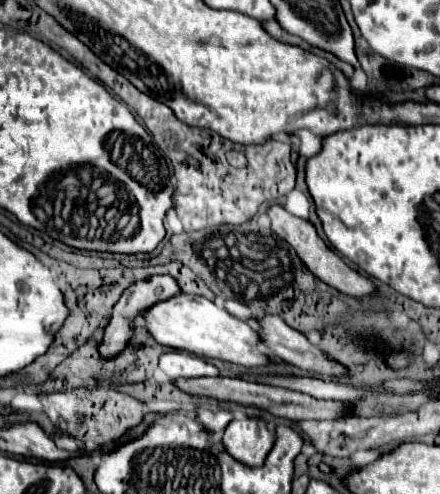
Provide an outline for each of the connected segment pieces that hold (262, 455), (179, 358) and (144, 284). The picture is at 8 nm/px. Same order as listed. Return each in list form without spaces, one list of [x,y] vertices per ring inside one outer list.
[[[232,420],[224,432],[224,448],[232,458],[248,466],[262,466],[272,444],[274,432],[260,420]]]
[[[166,352],[160,356],[160,370],[172,380],[180,380],[180,378],[202,378],[202,376],[208,376],[208,378],[214,378],[218,376],[218,368],[204,360],[204,358],[198,358],[194,354],[188,354],[188,352]]]
[[[152,276],[148,280],[142,280],[142,282],[136,282],[132,284],[130,288],[124,290],[122,298],[118,300],[118,304],[114,306],[114,312],[112,312],[112,318],[110,322],[106,324],[104,328],[104,334],[102,334],[102,340],[98,344],[98,354],[102,360],[112,360],[116,358],[116,354],[120,354],[122,350],[126,350],[128,342],[132,340],[132,330],[134,330],[134,324],[132,320],[136,320],[138,316],[144,314],[144,310],[148,310],[148,306],[154,306],[156,302],[162,302],[164,298],[172,298],[174,294],[178,294],[180,288],[176,284],[176,280],[172,276]]]

